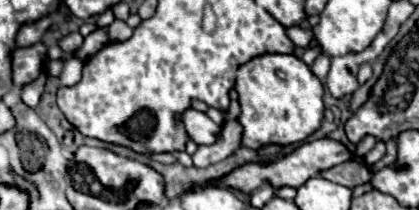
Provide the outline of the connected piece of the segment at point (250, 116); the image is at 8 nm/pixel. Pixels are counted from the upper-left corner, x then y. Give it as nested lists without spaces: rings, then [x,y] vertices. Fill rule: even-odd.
[[[262,55],[240,67],[236,79],[242,113],[238,121],[244,127],[242,145],[260,149],[270,143],[290,145],[310,137],[324,119],[324,87],[320,79],[294,55]]]

